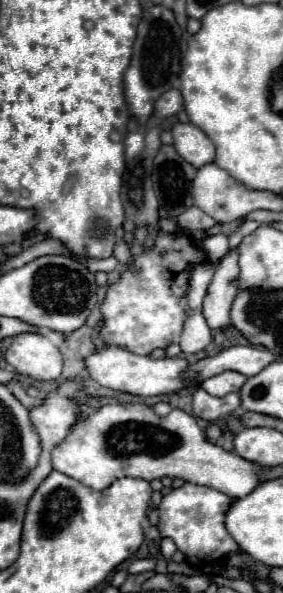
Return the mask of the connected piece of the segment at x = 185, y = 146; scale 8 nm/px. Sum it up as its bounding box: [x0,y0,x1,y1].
[171,123,215,169]

